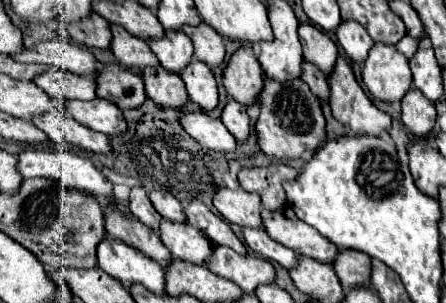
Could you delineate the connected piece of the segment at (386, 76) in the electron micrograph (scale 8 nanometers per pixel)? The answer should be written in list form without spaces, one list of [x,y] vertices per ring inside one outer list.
[[[376,42],[362,64],[362,82],[368,92],[384,102],[402,100],[412,86],[408,58],[394,46]]]

